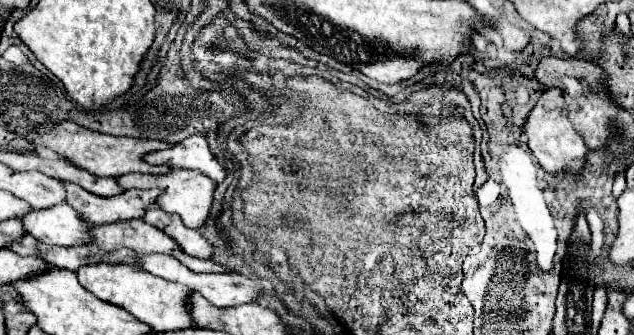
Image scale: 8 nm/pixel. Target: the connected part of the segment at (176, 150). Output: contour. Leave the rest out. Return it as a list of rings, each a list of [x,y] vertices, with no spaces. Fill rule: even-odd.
[[[201,134],[189,136],[183,142],[167,148],[145,154],[145,160],[149,164],[157,166],[169,166],[169,168],[189,168],[199,170],[201,174],[209,176],[215,182],[223,182],[225,170],[219,166],[219,162],[211,156],[207,140]]]

